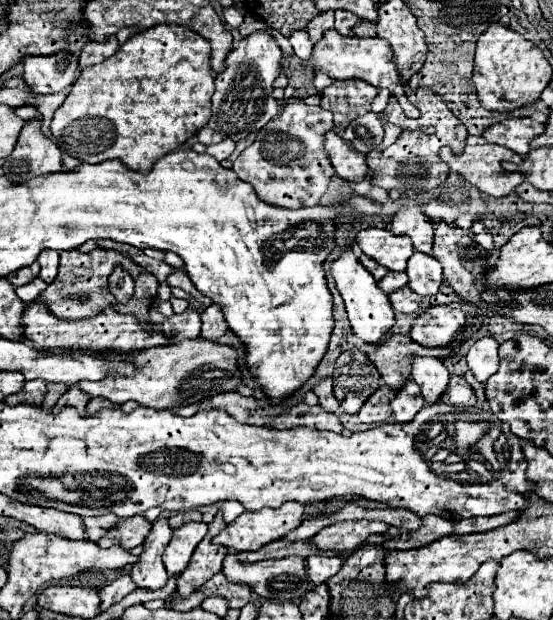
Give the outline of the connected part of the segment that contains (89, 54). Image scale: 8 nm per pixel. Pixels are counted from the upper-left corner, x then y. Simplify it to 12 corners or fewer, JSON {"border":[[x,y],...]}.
{"border":[[117,37],[89,41],[79,55],[79,67],[101,63],[117,51]]}

